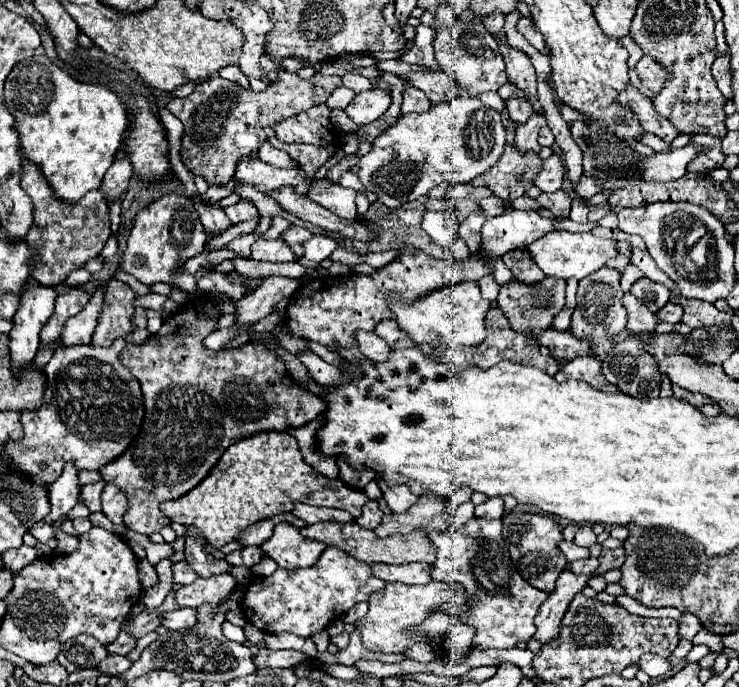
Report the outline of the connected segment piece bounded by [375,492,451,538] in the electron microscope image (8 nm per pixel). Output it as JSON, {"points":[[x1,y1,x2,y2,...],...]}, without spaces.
{"points":[[427,492,407,512,385,514,381,518,381,524,375,528,375,534,385,538,389,534,409,534,415,528,423,528,425,532,447,530,449,522,451,516,447,512,447,500]]}

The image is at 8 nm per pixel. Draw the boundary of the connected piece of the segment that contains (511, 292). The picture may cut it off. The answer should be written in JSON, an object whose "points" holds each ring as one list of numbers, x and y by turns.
{"points":[[543,278,537,284,525,284,519,280,511,280,507,284,501,284,499,288,499,296,497,296,497,304,499,308,505,312,505,316,511,322,511,328,521,332,521,334,529,334,529,332,539,332,545,328,551,328,551,322,555,318,555,314,559,314,565,306,565,286,567,280,563,278]]}

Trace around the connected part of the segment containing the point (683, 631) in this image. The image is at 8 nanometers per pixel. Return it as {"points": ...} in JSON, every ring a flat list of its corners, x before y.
{"points":[[685,614,679,620,679,638,681,640,693,640,693,636,701,630,701,622,699,618,695,618,693,614]]}

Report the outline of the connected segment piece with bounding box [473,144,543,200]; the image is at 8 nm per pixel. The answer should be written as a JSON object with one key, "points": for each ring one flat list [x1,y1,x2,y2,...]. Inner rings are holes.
{"points":[[505,144,505,152,489,172,473,180,475,186,487,186,503,200,515,200,523,196,535,182,541,170,541,156,527,150,521,152,515,144]]}

